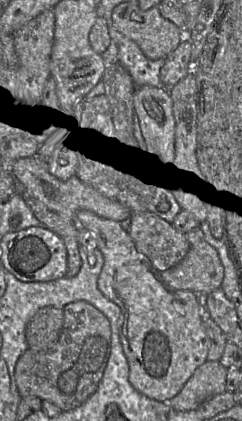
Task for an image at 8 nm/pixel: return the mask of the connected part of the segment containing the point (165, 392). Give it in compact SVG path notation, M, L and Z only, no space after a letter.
M80 210L76 213L75 220L79 227L91 231L97 239L97 248L103 255L104 264L98 278L98 288L105 297L113 301L121 309L120 313L120 340L122 343L124 354L129 364L129 382L141 394L161 402L168 402L177 395L194 371L207 361L209 351L209 337L204 326L204 312L202 311L201 300L199 295L191 290L171 289L161 280L160 273L152 266L150 260L141 252L139 252L128 231L122 227L120 222L106 219L94 214L88 210Z

